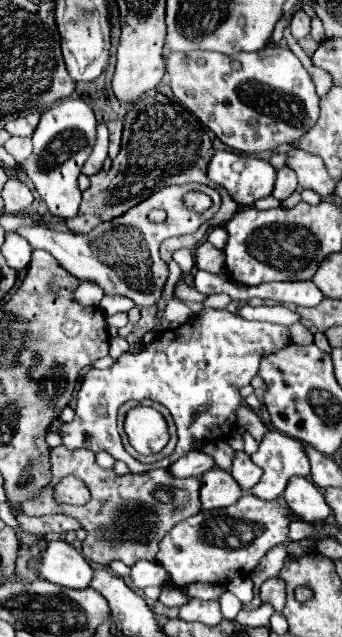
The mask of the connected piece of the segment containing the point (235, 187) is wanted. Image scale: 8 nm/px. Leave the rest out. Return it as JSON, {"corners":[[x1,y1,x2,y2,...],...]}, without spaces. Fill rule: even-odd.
{"corners":[[215,152,207,176,223,186,239,206,271,196,275,184,275,168,267,160,235,152]]}

